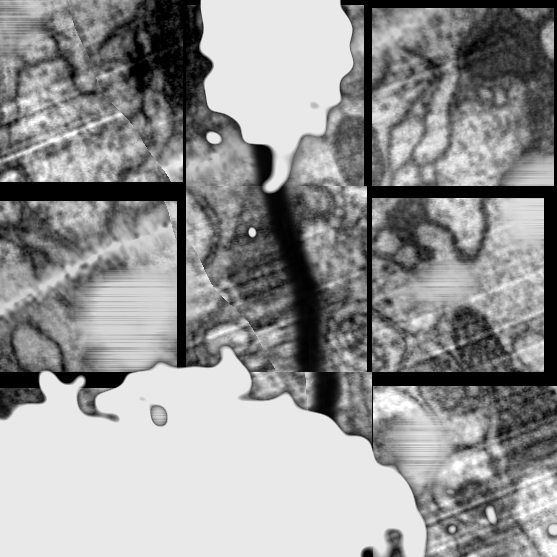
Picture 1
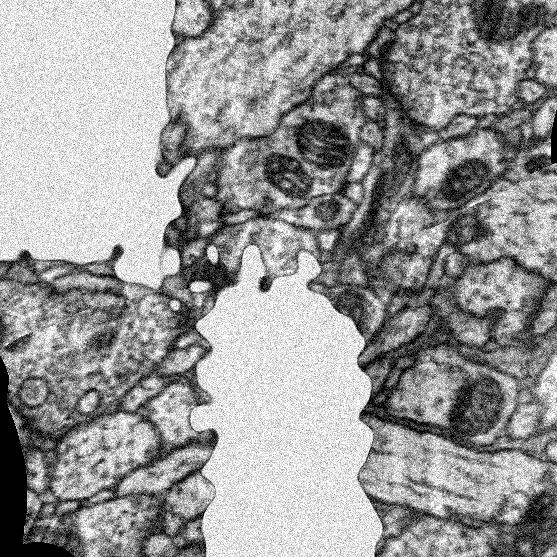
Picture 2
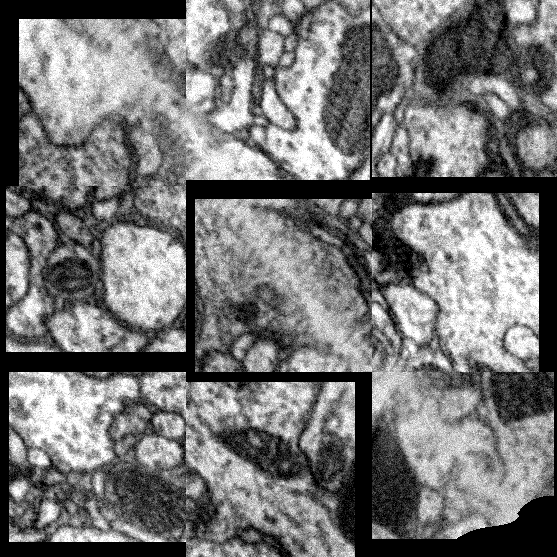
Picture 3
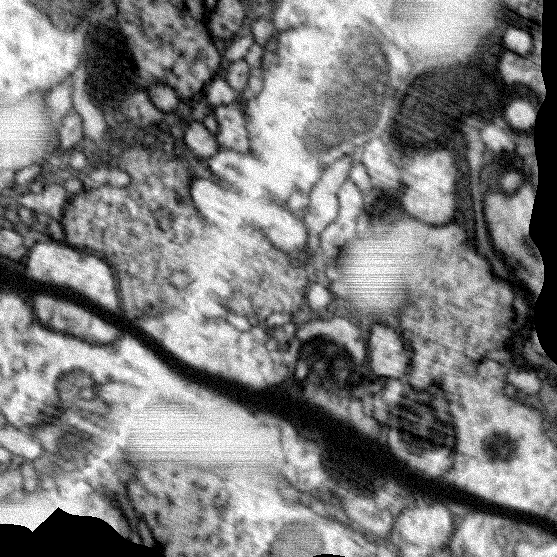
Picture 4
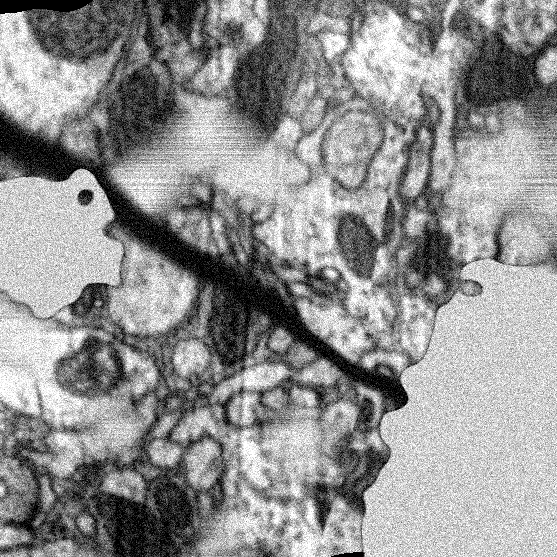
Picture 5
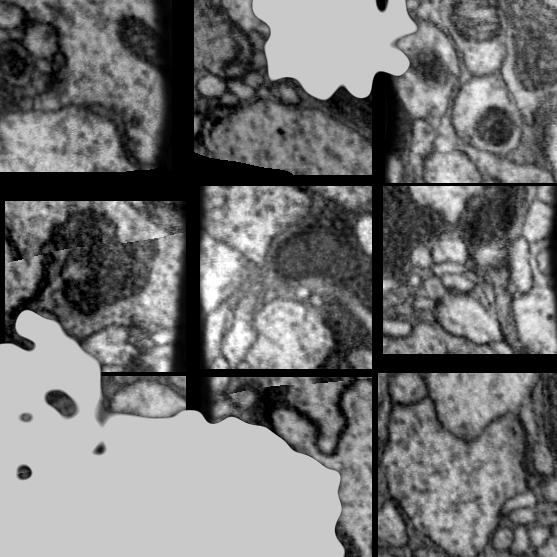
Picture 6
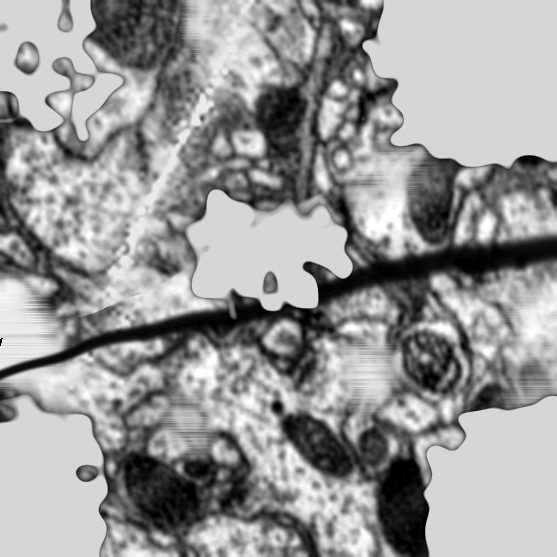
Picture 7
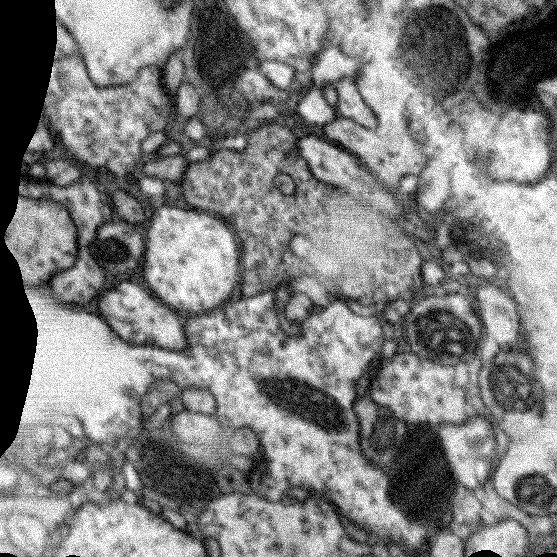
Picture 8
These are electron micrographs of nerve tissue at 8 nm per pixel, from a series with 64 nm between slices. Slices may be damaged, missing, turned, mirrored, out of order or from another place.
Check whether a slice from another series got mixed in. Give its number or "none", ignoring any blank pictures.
2

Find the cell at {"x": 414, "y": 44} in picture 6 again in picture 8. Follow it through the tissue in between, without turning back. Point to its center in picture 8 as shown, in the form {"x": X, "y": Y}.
{"x": 470, "y": 447}

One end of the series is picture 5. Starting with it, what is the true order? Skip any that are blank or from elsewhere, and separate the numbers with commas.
5, 1, 6, 7, 3, 8, 4

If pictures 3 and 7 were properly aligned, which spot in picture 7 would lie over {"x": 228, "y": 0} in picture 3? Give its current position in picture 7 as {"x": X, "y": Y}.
{"x": 289, "y": 60}

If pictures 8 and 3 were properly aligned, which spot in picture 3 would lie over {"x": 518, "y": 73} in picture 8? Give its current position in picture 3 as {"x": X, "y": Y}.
{"x": 451, "y": 78}

